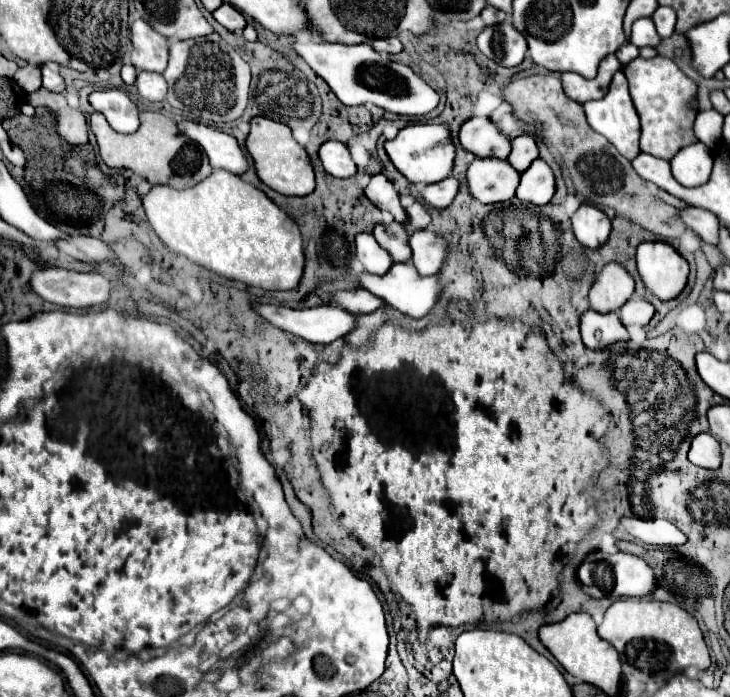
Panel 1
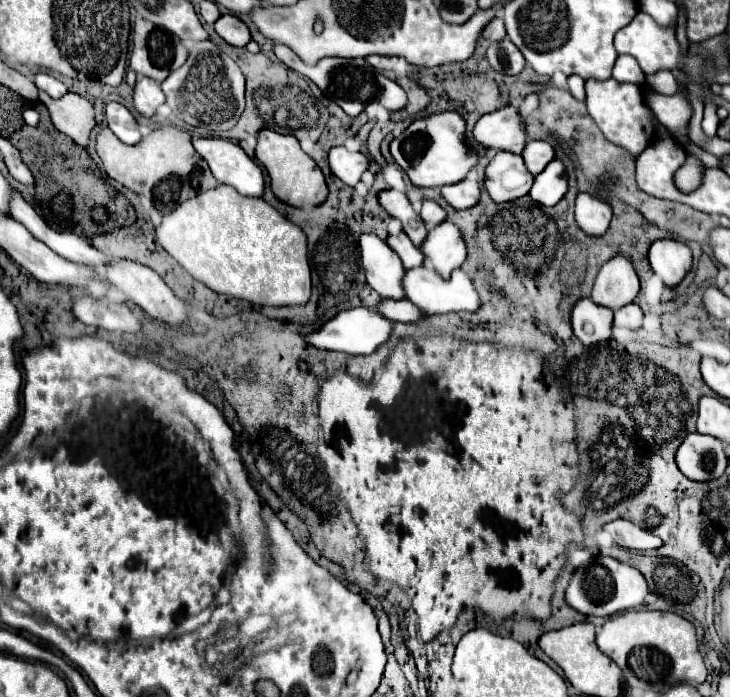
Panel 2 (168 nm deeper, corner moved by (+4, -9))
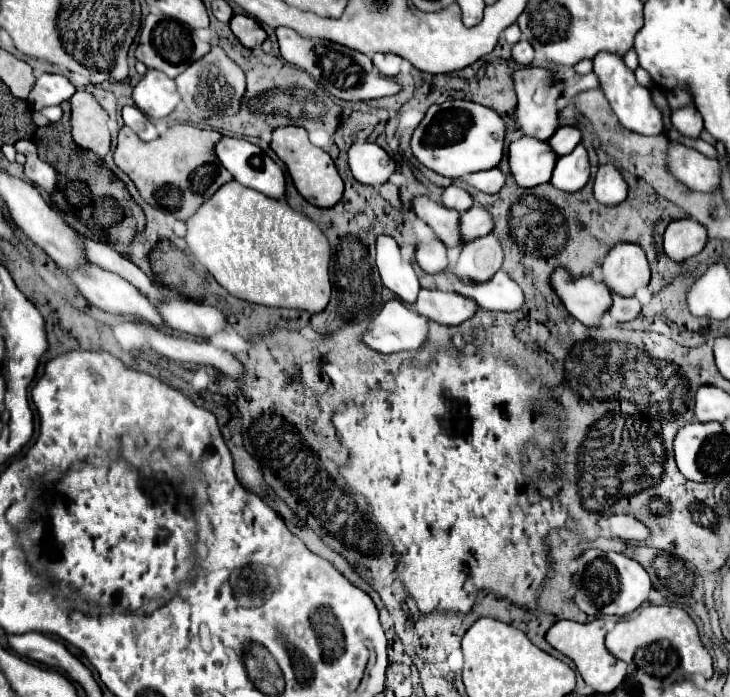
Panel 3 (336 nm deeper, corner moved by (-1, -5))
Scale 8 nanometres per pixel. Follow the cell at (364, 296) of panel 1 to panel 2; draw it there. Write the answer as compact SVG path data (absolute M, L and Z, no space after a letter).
M381 299L377 309L379 309L379 315L383 315L391 321L399 321L399 323L413 323L413 321L419 321L423 317L423 313L407 299L401 299L401 301Z

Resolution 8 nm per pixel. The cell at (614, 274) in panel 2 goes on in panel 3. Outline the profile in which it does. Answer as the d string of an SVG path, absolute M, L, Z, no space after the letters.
M616 243L604 259L604 283L622 297L632 297L650 281L646 253L636 243Z

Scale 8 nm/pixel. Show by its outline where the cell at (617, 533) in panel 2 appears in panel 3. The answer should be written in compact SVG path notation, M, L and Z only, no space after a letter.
M610 515L600 519L600 527L610 529L612 537L620 537L626 541L644 541L650 533L644 523L634 519L632 515Z

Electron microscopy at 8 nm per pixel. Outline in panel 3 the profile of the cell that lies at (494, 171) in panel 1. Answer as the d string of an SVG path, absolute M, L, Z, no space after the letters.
M524 135L510 143L508 159L516 183L520 187L536 187L550 181L558 155L552 151L548 141Z

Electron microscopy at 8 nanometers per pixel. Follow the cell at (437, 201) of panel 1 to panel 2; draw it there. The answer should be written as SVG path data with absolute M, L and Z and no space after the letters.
M463 179L455 185L441 187L441 195L453 209L469 209L479 201L479 183Z

